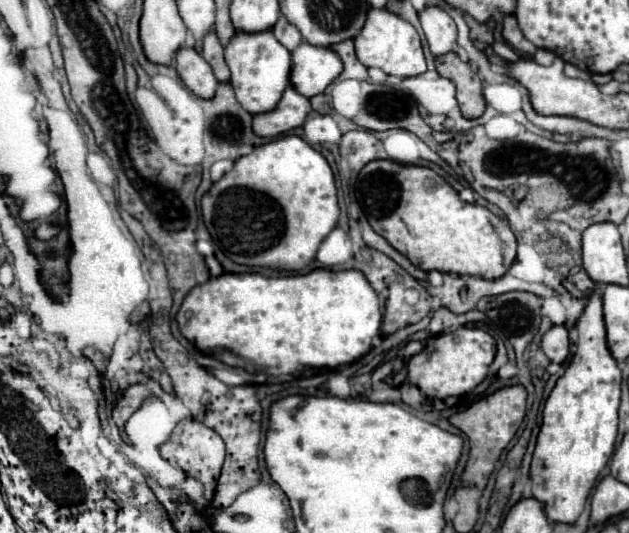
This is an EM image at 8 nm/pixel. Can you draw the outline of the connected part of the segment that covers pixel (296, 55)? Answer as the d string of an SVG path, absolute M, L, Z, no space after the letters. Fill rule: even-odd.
M302 42L292 52L292 86L296 92L312 98L322 94L328 84L332 84L342 72L342 60L334 50L312 46Z

